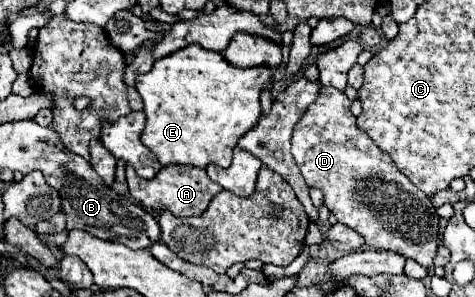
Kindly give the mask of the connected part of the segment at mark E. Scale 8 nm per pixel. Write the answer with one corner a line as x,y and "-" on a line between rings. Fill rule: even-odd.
197,44
185,46
157,60
151,72
137,76
135,88
143,98
143,106
145,106
143,112
147,116
141,142
157,156
161,166
189,164
189,166
205,168
207,164
217,164
221,168
227,168
231,164
231,156
233,156
233,148
237,146
237,140
249,128
253,128
261,116
259,94
269,80
271,80
271,70
267,66
237,68
229,64
219,52
209,52

